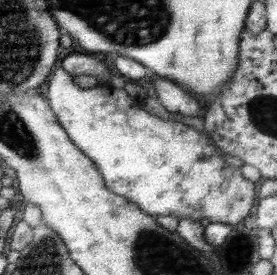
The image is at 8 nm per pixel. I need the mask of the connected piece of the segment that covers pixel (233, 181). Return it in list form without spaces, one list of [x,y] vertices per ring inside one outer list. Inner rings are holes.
[[[58,68],[48,83],[47,99],[69,138],[100,169],[109,191],[137,204],[146,215],[154,218],[158,215],[170,215],[178,219],[192,217],[196,221],[208,219],[212,224],[234,227],[248,218],[250,210],[256,206],[255,183],[247,181],[240,169],[226,164],[216,148],[208,142],[208,137],[183,122],[151,115],[142,108],[143,101],[128,96],[126,90],[110,84],[81,88],[73,75]]]

